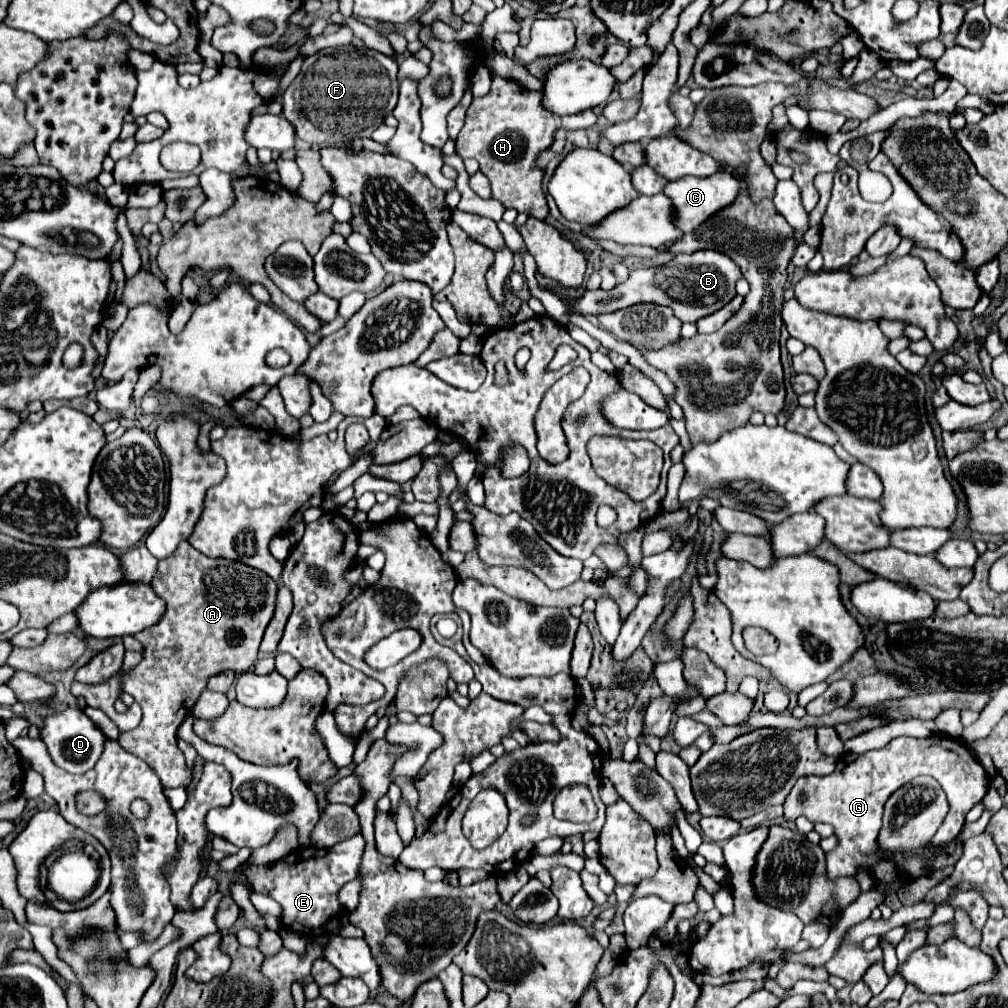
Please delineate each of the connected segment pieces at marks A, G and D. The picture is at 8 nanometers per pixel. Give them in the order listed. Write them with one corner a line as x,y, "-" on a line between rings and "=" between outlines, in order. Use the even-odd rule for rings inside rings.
183,541
171,557
159,561
151,589
165,601
165,613
157,625
151,625
149,629
134,636
143,643
143,661
135,669
121,673
121,689
133,695
135,703
141,705
143,719
133,731
121,733
119,743
125,751
141,757
157,773
163,787
187,785
191,781
191,771
187,769
185,757
177,747
177,727
191,713
191,705
195,705
211,675
225,669
241,673
255,663
261,637
273,617
277,583
263,571
249,565
229,559
209,559
193,549
189,541
=
935,733
927,739
913,737
895,737
881,749
871,749
863,755
847,753
837,759
837,769
825,777
809,775
797,779
797,785
791,789
783,809
785,821
795,821
795,815
805,815
811,823
829,823
835,827
835,835
839,837
839,845
833,853
827,853
827,875
829,879
857,875
857,869
871,871
871,867
883,859
893,865
903,865
907,853
879,853
877,851
877,833
881,829
883,803
887,797
897,791
907,779
917,775
937,777
947,799
949,813
933,837
933,843
953,841
963,825
965,815
979,803
989,789
989,775
977,763
975,757
963,747
965,743
959,739
949,739
947,735
-
799,793
805,793
805,801
799,801
=
67,709
63,713
45,717
41,739
45,741
53,763
57,767
65,769
67,773
85,773
85,771
93,769
95,763
99,761
99,757
105,749
105,741
107,741
103,731
79,709

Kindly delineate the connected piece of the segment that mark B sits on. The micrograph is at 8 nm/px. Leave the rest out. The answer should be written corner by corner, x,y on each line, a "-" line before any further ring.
713,249
695,251
693,255
677,255
673,261
661,267
653,269
635,269
629,273
627,281
615,285
611,291
595,289
585,291
581,299
567,299
563,297
567,309
577,315
601,315
601,313
613,313
617,309
625,309
637,303
655,303
665,305
675,311
675,315
685,323
697,323
701,317
707,317
721,307
725,307
737,293
735,293
735,281
741,277
739,267
725,257
723,253
717,253

